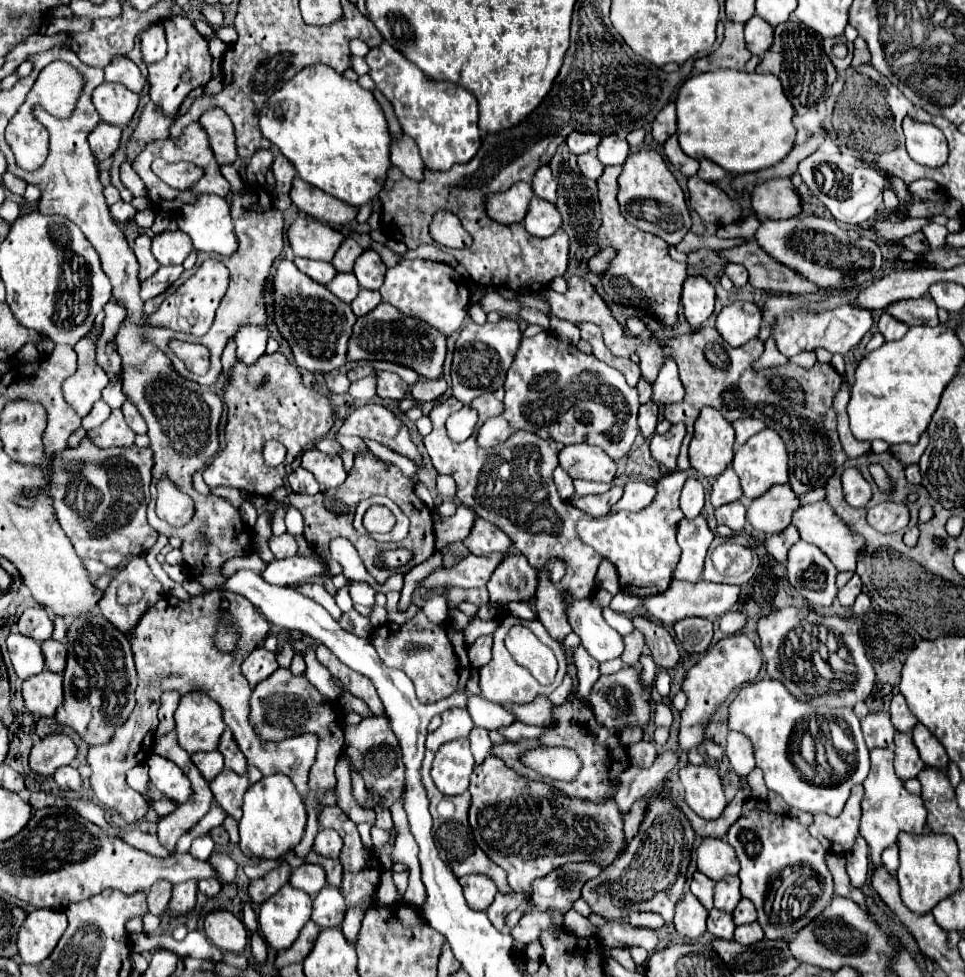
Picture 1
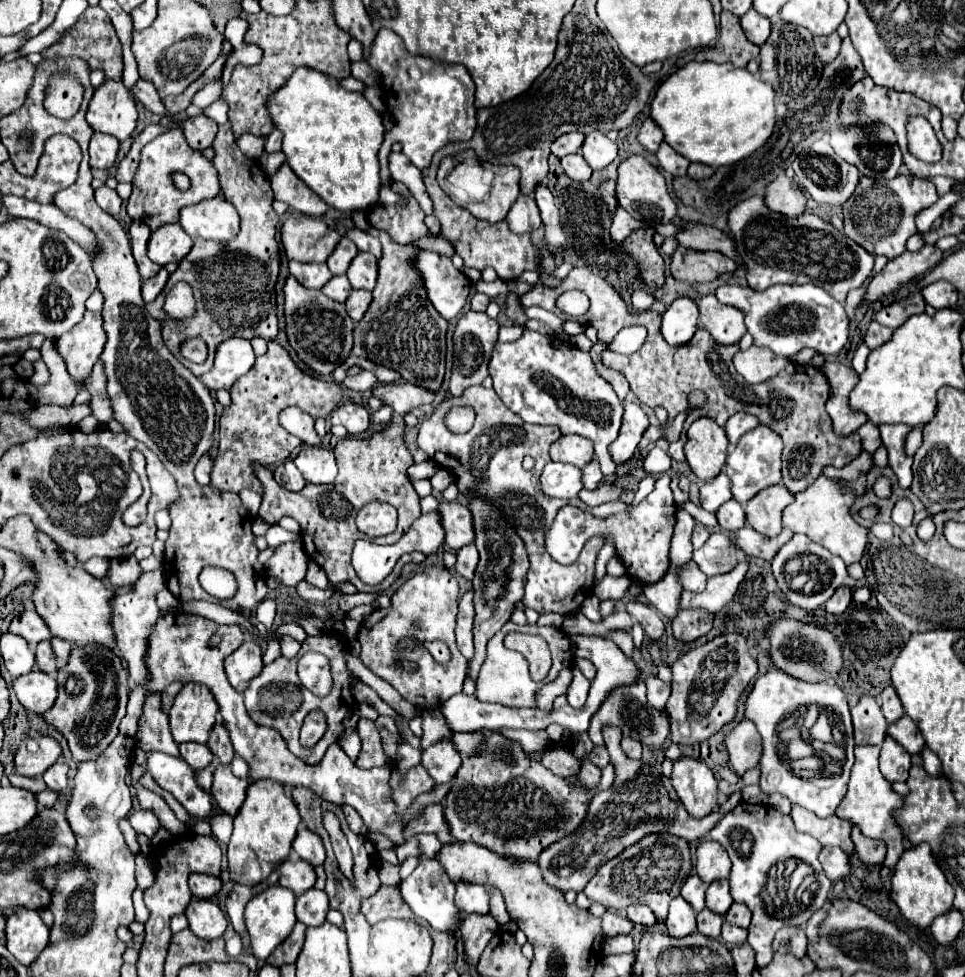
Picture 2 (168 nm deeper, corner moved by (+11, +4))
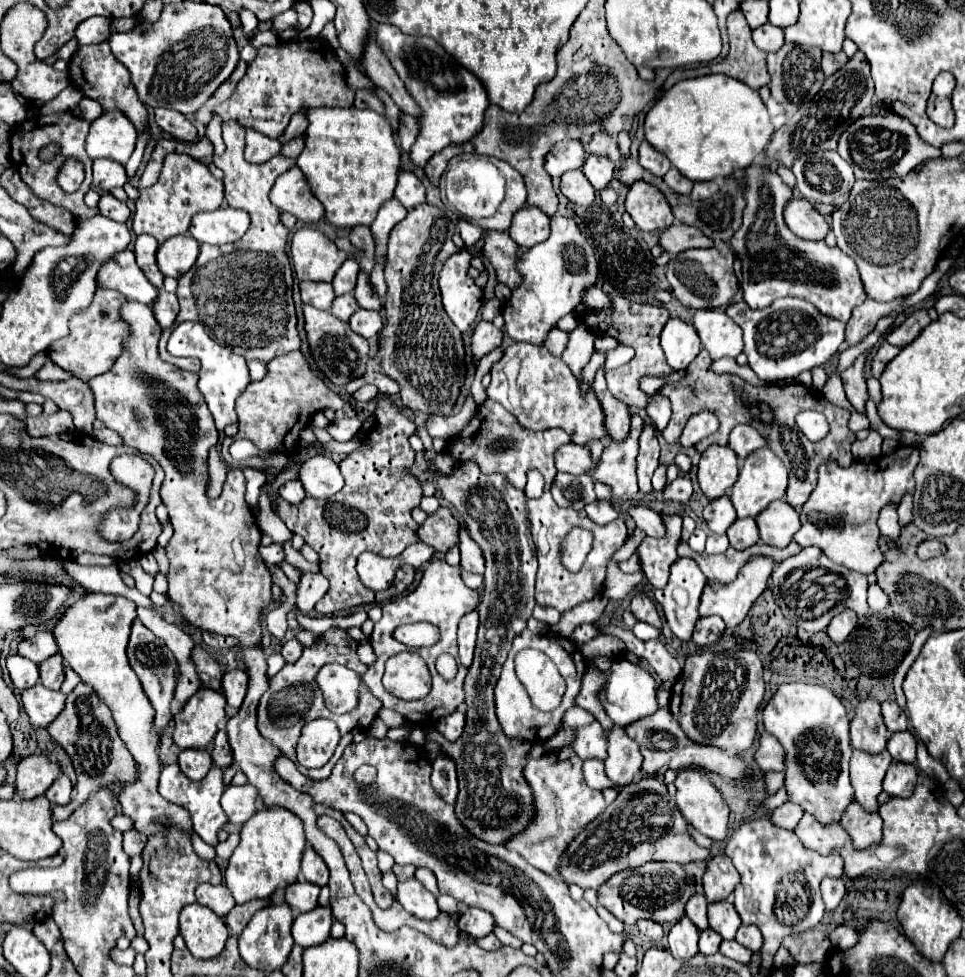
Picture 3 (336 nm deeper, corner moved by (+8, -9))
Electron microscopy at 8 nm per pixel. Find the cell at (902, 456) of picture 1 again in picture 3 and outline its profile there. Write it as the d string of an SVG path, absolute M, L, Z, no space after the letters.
M899 446L893 454L881 455L869 462L853 460L853 464L847 468L839 466L833 458L825 460L817 470L817 486L801 508L801 528L795 534L795 542L801 548L821 548L833 562L849 570L873 574L881 562L885 562L885 556L879 548L879 512L887 504L899 506L901 498L915 490L913 470L917 464L917 446Z

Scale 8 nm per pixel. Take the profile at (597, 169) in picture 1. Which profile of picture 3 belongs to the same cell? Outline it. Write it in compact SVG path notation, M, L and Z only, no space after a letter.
M571 170L561 176L561 192L577 206L591 206L595 200L595 190L581 170Z

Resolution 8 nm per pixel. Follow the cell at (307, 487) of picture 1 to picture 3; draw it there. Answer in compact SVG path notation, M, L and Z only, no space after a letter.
M291 480L291 482L283 484L281 490L279 490L279 494L281 494L281 498L285 498L289 504L297 504L297 502L301 502L301 500L305 498L305 490L303 490L303 486L301 486L299 480Z

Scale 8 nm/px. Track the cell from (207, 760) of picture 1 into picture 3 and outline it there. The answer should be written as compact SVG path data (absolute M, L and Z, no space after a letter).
M181 750L179 768L187 774L189 780L201 780L211 768L211 754L207 750Z

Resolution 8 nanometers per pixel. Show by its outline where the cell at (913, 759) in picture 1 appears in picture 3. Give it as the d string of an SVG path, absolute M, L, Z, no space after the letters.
M893 762L893 766L889 766L885 780L883 780L883 790L889 796L899 796L899 798L909 798L915 790L915 782L917 782L917 770L913 764L901 764L901 762Z

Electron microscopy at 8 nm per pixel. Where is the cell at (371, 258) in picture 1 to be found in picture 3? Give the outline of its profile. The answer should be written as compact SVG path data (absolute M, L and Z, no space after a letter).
M363 272L359 274L353 294L355 294L355 300L357 300L357 304L361 308L365 308L365 310L381 310L381 300L379 300L375 288L371 286L367 274L363 274Z

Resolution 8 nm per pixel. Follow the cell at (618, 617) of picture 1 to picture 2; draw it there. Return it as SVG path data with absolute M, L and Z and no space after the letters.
M588 595L588 597L582 601L580 609L582 609L582 615L586 615L590 621L600 623L600 621L604 619L604 615L600 613L600 599L598 599L596 595Z

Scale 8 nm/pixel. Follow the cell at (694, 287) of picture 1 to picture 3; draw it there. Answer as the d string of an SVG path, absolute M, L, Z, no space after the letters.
M671 318L661 332L661 348L673 370L687 368L701 350L695 328L679 318Z

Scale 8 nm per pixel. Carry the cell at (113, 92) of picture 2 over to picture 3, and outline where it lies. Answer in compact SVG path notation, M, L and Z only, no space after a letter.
M113 110L101 114L91 122L91 132L87 136L87 154L91 160L109 158L119 164L127 164L137 144L137 132L125 114Z

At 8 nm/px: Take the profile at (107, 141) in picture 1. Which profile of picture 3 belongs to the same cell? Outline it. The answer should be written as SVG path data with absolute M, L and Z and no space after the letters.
M95 160L93 162L93 186L99 192L111 192L117 186L123 186L127 180L125 168L113 160Z

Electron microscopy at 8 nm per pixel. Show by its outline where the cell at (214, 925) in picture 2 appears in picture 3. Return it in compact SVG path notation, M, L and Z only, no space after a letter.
M189 904L181 910L179 932L191 954L199 960L219 956L229 936L225 922L213 910L201 904Z

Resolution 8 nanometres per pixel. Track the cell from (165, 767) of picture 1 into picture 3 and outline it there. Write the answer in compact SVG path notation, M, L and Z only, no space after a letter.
M177 764L173 766L163 766L161 770L161 780L159 780L159 792L161 796L165 796L169 802L173 804L179 804L181 808L185 808L189 814L191 814L191 820L193 820L193 830L201 836L201 840L205 840L207 844L211 846L217 846L217 832L229 822L225 810L221 808L219 800L221 800L221 794L225 792L225 784L223 784L223 770L213 766L209 770L209 774L201 780L201 782L193 782L189 780L181 768Z

